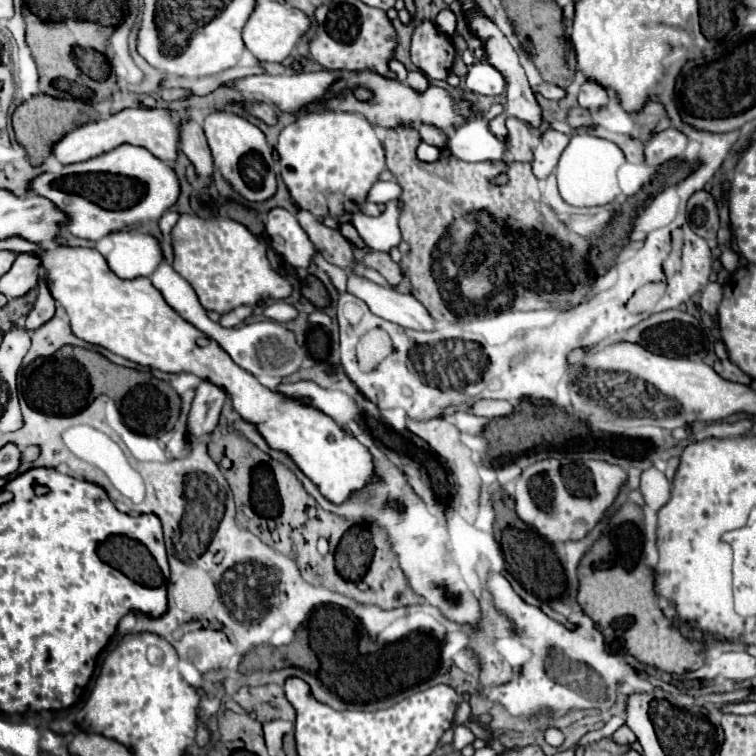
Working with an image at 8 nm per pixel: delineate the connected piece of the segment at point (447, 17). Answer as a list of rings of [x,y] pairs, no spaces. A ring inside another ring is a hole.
[[[442,10],[442,12],[436,16],[436,24],[438,24],[438,28],[440,28],[442,32],[454,34],[454,30],[456,30],[456,14]]]

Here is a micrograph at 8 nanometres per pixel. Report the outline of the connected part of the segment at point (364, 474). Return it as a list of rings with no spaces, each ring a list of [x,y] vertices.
[[[56,246],[36,256],[40,258],[42,278],[48,282],[52,298],[70,316],[70,324],[78,338],[108,348],[142,366],[162,372],[192,372],[198,378],[226,388],[232,396],[234,410],[242,418],[256,422],[268,444],[290,454],[320,492],[336,504],[344,502],[354,490],[376,480],[370,452],[352,434],[344,432],[332,418],[306,402],[284,398],[264,388],[250,372],[234,364],[212,338],[206,338],[196,326],[174,312],[148,278],[118,278],[110,270],[106,258],[94,248]]]

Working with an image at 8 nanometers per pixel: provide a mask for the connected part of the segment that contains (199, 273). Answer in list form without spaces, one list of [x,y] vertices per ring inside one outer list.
[[[182,214],[172,230],[174,270],[192,284],[202,306],[226,314],[236,306],[254,306],[268,298],[286,298],[292,286],[270,268],[266,246],[240,222],[230,218],[198,218]]]

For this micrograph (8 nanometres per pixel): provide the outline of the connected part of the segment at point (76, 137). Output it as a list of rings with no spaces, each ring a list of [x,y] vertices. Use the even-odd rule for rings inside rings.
[[[128,108],[118,114],[108,116],[106,120],[102,118],[98,122],[88,122],[72,130],[70,134],[66,134],[66,138],[62,138],[62,142],[54,146],[54,156],[62,164],[74,164],[74,162],[84,162],[104,152],[110,152],[118,148],[120,144],[128,142],[134,146],[144,146],[154,156],[162,158],[168,164],[174,164],[178,156],[178,148],[180,148],[180,120],[182,118],[184,118],[182,114],[168,108]]]

